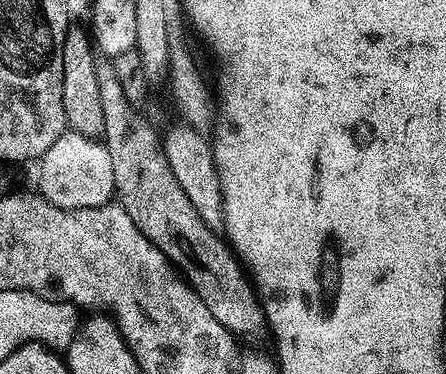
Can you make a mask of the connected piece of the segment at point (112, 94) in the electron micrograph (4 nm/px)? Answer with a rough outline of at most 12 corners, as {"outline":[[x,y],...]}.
{"outline":[[97,60],[115,200],[234,335],[266,325],[161,134]]}

